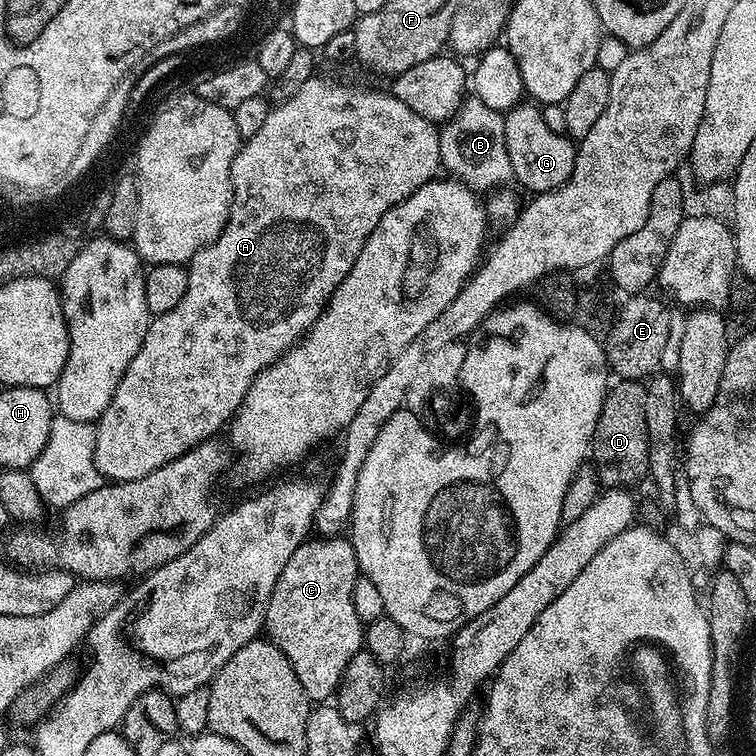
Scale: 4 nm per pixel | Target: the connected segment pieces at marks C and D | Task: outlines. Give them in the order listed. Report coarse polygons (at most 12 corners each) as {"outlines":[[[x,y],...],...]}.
{"outlines":[[[356,551],[290,554],[264,619],[309,701],[364,648]],[[646,387],[604,396],[590,454],[605,489],[647,475]]]}

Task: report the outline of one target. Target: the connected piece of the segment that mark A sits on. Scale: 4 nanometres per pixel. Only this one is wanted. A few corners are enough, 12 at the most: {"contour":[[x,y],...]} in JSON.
{"contour":[[311,78],[232,163],[95,421],[105,481],[231,421],[440,128]]}

